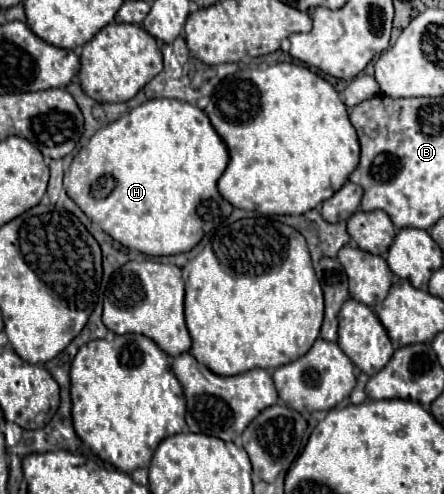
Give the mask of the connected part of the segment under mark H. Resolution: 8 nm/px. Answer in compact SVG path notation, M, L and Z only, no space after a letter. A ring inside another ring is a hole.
M142 89L127 102L109 103L111 123L99 129L87 147L75 155L65 175L67 195L91 221L129 249L153 257L191 251L205 233L221 225L233 211L217 189L217 181L229 163L229 149L205 115L210 100L209 96L201 96L191 105L173 97L147 99Z

